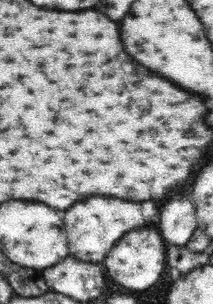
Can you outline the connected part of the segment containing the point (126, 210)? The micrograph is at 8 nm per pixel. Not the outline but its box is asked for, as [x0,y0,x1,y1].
[65,198,147,262]

